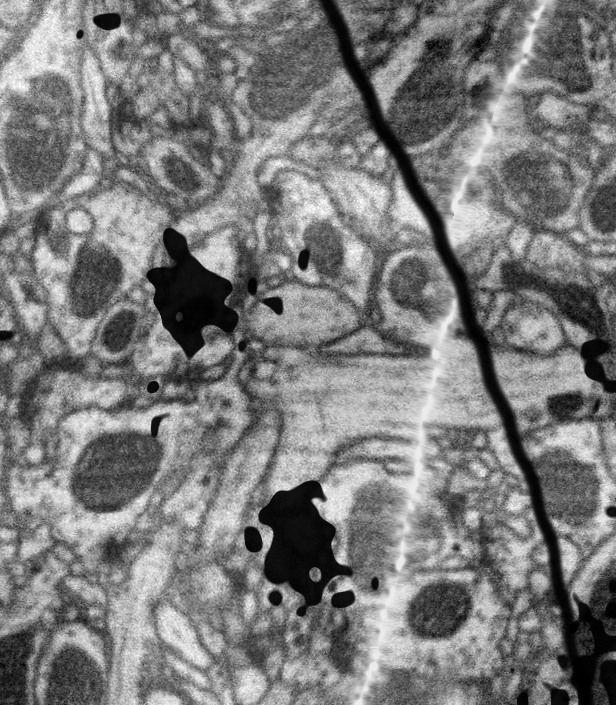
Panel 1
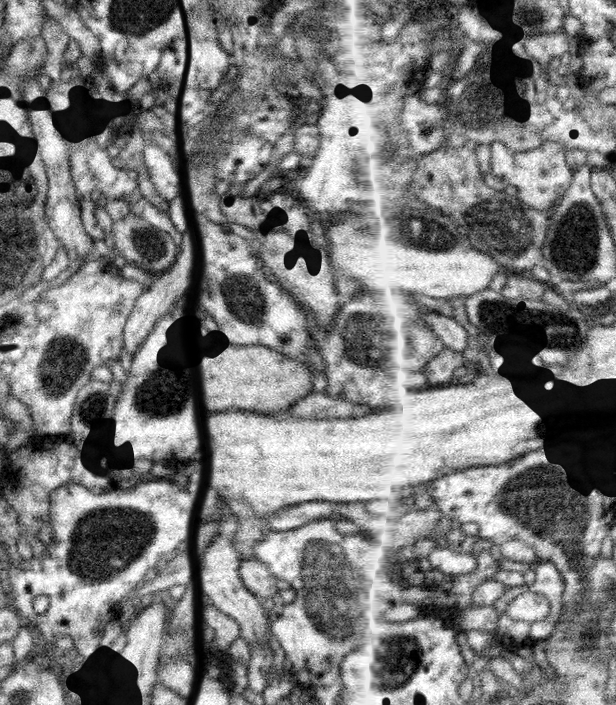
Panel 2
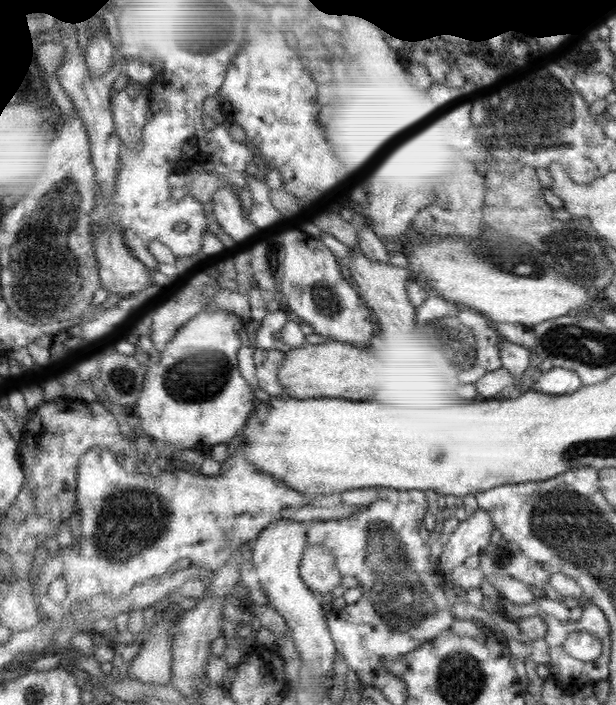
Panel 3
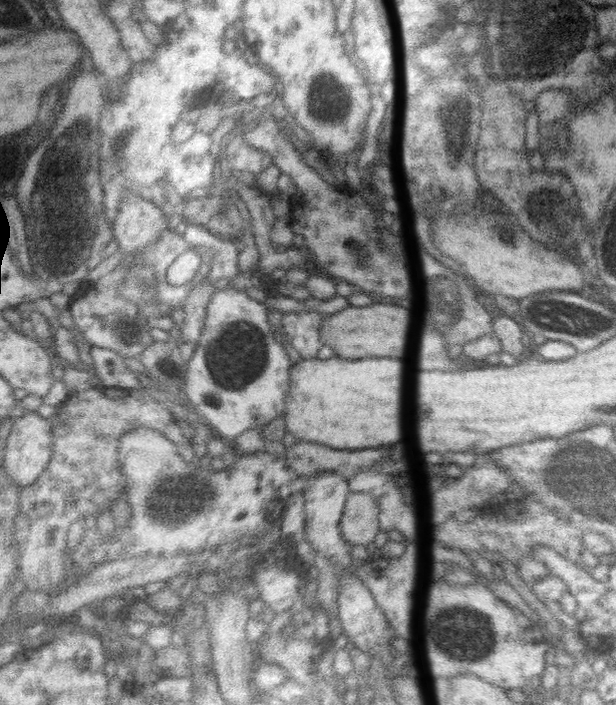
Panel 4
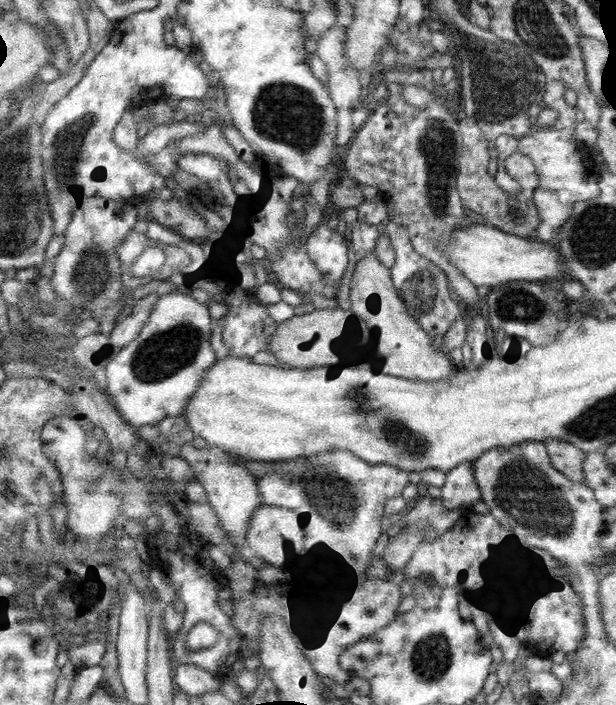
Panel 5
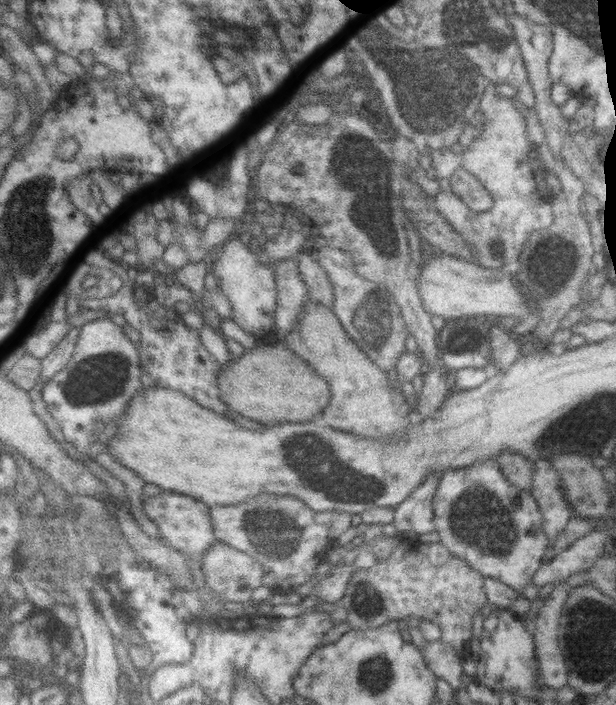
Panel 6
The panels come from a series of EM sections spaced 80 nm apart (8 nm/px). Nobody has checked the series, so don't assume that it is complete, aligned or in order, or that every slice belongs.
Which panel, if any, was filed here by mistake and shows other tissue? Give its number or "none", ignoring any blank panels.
none

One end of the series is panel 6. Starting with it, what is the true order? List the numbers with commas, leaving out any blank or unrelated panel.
6, 5, 4, 3, 2, 1

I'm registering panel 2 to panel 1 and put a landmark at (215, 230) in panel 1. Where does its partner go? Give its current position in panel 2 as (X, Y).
(176, 295)

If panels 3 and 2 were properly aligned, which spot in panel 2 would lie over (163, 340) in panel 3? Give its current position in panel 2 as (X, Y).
(130, 358)

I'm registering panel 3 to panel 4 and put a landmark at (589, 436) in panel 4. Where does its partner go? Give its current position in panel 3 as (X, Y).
(566, 477)

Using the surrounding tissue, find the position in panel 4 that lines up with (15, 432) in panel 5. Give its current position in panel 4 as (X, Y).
(85, 437)

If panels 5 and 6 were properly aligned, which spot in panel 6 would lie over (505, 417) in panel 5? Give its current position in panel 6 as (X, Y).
(460, 447)

